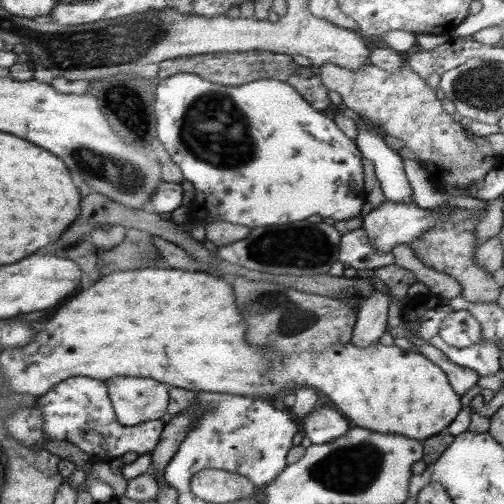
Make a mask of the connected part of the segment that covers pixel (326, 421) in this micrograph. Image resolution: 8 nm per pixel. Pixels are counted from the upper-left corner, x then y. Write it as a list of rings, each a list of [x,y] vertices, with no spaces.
[[[315,408],[300,421],[304,436],[314,444],[324,444],[346,434],[350,424],[330,408]]]

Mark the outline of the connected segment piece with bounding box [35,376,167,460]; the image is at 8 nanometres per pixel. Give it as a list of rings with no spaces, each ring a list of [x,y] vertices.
[[[84,376],[60,382],[48,394],[38,398],[35,406],[44,415],[44,428],[52,440],[72,442],[97,460],[123,458],[128,452],[138,452],[141,455],[154,452],[167,427],[163,419],[143,422],[136,426],[122,425],[116,418],[116,410],[110,400],[106,381]]]

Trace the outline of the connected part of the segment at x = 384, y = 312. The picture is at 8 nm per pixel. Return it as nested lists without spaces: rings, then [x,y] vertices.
[[[374,288],[372,295],[368,296],[357,312],[353,336],[349,342],[359,348],[378,343],[388,328],[389,306],[388,295]]]

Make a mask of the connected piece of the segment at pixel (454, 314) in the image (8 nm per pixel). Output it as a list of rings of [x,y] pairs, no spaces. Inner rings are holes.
[[[450,311],[440,322],[438,335],[448,345],[464,349],[481,340],[481,326],[470,311]]]

